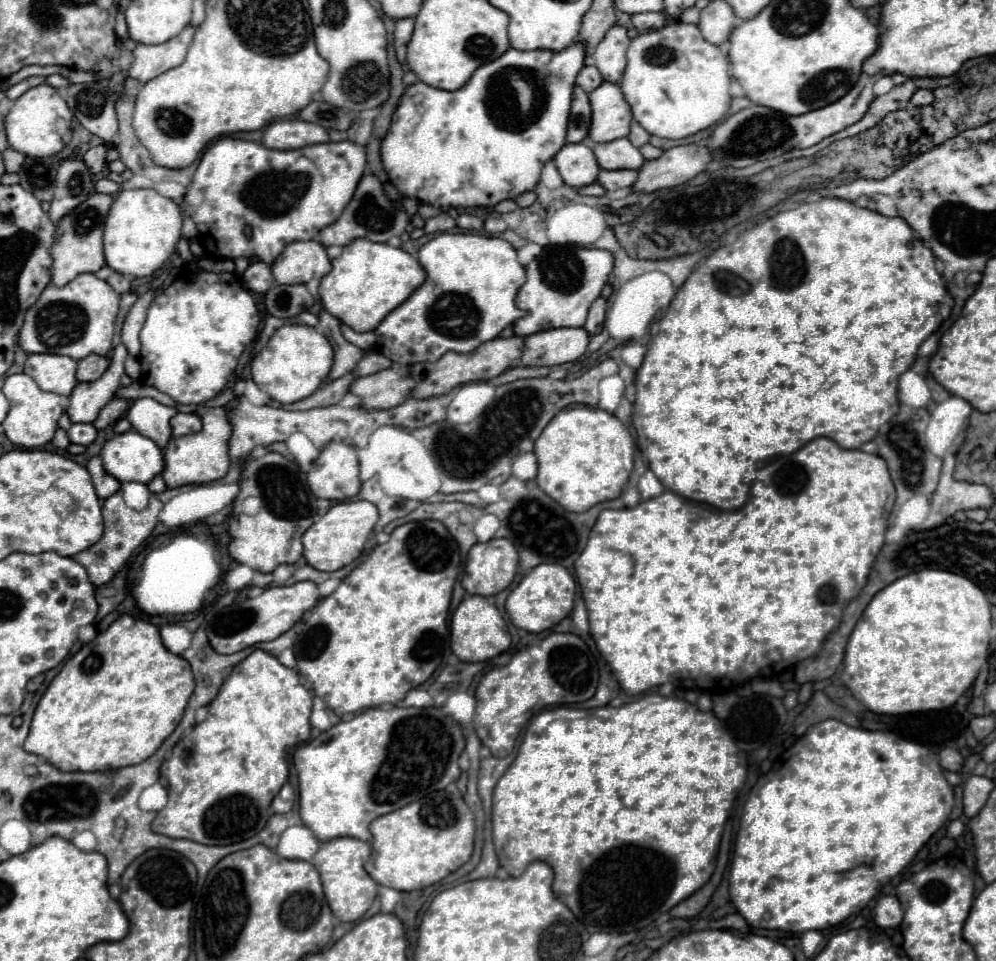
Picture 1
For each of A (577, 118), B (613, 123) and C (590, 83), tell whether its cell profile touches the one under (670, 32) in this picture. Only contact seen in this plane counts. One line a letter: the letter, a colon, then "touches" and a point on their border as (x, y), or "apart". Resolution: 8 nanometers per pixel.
A: apart
B: touches (626, 101)
C: apart

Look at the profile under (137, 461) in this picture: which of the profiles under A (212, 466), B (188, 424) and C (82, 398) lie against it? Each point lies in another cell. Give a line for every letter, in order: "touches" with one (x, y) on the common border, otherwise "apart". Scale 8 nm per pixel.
A: touches (163, 462)
B: apart
C: apart

